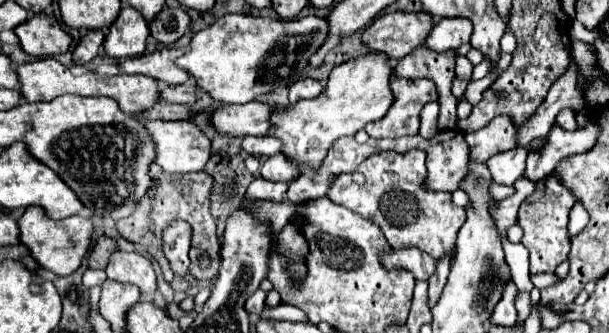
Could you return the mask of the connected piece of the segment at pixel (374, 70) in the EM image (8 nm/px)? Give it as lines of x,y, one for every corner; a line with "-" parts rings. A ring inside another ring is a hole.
366,54
336,66
324,92
312,100
298,100
290,106
274,106
268,136
276,136
284,146
282,154
298,166
318,168
328,148
342,136
354,136
368,122
380,120
394,102
390,90
392,64
384,54

